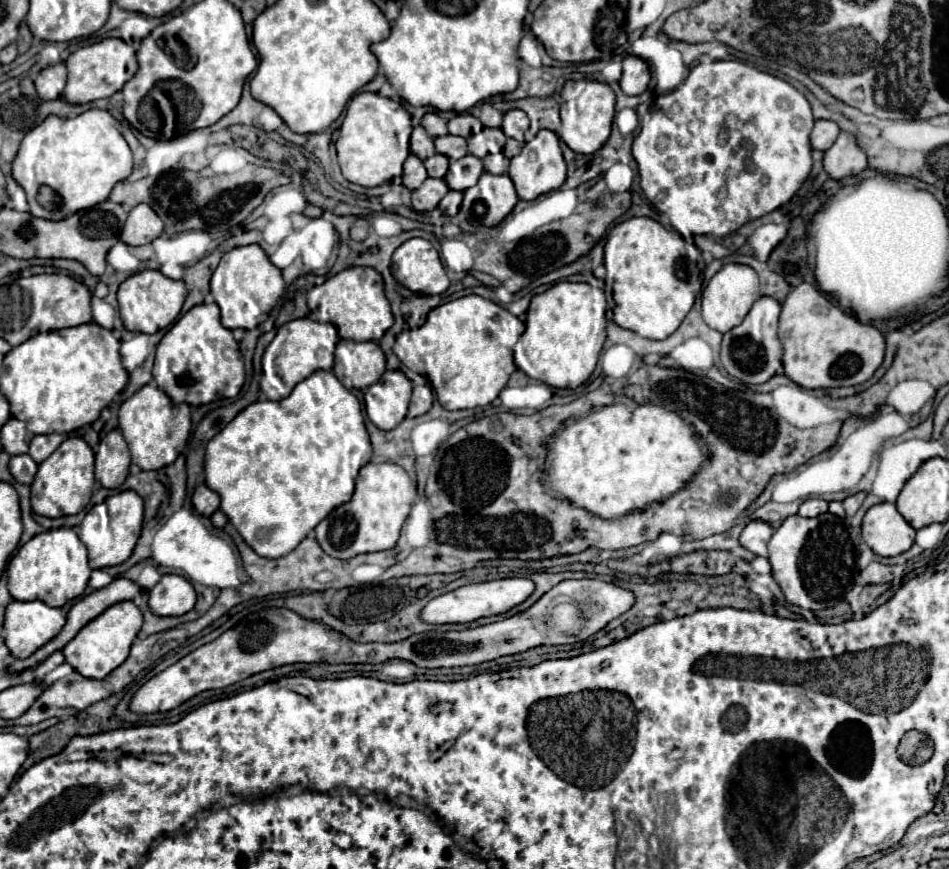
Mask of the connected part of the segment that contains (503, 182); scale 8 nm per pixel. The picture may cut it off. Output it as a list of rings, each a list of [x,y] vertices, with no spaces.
[[[484,172],[476,186],[464,192],[460,212],[472,226],[496,226],[516,206],[518,194],[510,176]]]

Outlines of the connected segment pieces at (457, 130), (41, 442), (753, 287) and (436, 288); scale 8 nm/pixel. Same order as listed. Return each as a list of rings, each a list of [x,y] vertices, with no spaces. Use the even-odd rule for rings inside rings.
[[[456,114],[452,120],[448,120],[448,132],[454,136],[468,138],[482,131],[483,125],[472,114]]]
[[[48,434],[48,436],[34,436],[32,440],[30,440],[30,456],[32,456],[32,460],[34,462],[42,462],[42,460],[46,460],[58,446],[60,446],[60,442],[64,440],[64,436],[62,434]]]
[[[726,264],[712,276],[712,280],[702,292],[702,318],[714,330],[728,332],[744,320],[744,316],[758,298],[760,298],[760,288],[758,288],[756,270],[746,264]]]
[[[410,238],[396,248],[392,276],[418,294],[442,294],[450,286],[438,250],[424,238]]]

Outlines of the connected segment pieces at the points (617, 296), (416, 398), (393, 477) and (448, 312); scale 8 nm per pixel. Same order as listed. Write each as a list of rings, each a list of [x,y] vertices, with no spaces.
[[[630,218],[608,234],[604,247],[605,283],[613,283],[614,322],[644,338],[668,338],[690,312],[702,288],[696,261],[700,251],[692,238],[685,239],[652,218]]]
[[[426,384],[426,386],[416,386],[414,392],[412,392],[412,400],[410,400],[410,408],[408,408],[408,418],[414,418],[414,416],[422,416],[426,414],[430,408],[432,408],[432,388]]]
[[[370,462],[360,468],[352,500],[332,510],[332,514],[316,526],[316,540],[328,556],[342,560],[364,552],[390,550],[396,546],[400,528],[408,518],[414,502],[416,482],[402,466],[396,466],[394,462]]]
[[[464,296],[434,308],[428,314],[426,324],[420,328],[410,328],[405,321],[393,352],[404,366],[426,374],[438,402],[446,410],[478,408],[490,404],[516,370],[512,346],[524,330],[523,321],[492,300],[482,296]]]

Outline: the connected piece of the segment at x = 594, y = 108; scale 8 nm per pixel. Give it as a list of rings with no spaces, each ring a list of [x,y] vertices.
[[[578,80],[566,82],[562,88],[562,104],[560,104],[560,120],[562,130],[560,138],[578,154],[594,154],[604,146],[610,136],[614,118],[614,92],[608,84],[596,80]]]

